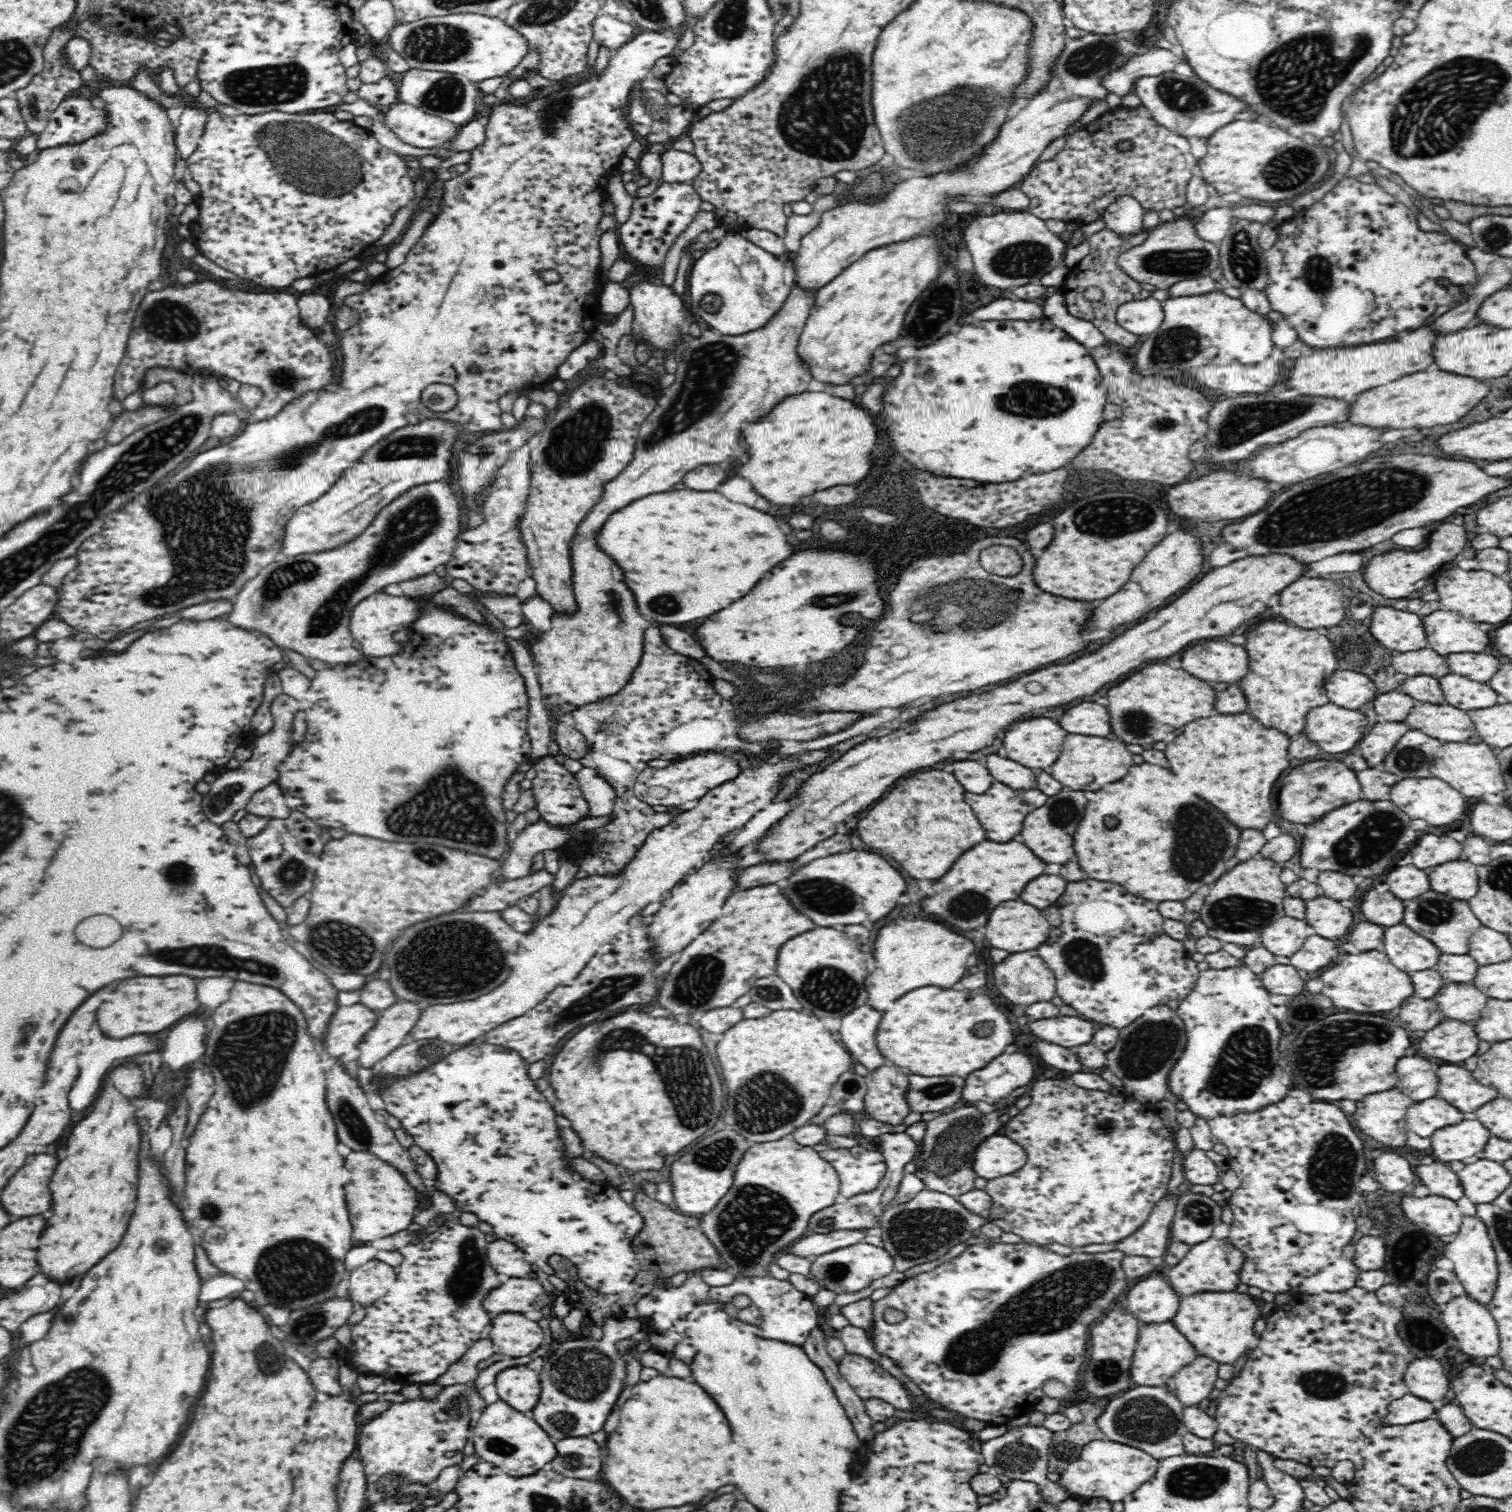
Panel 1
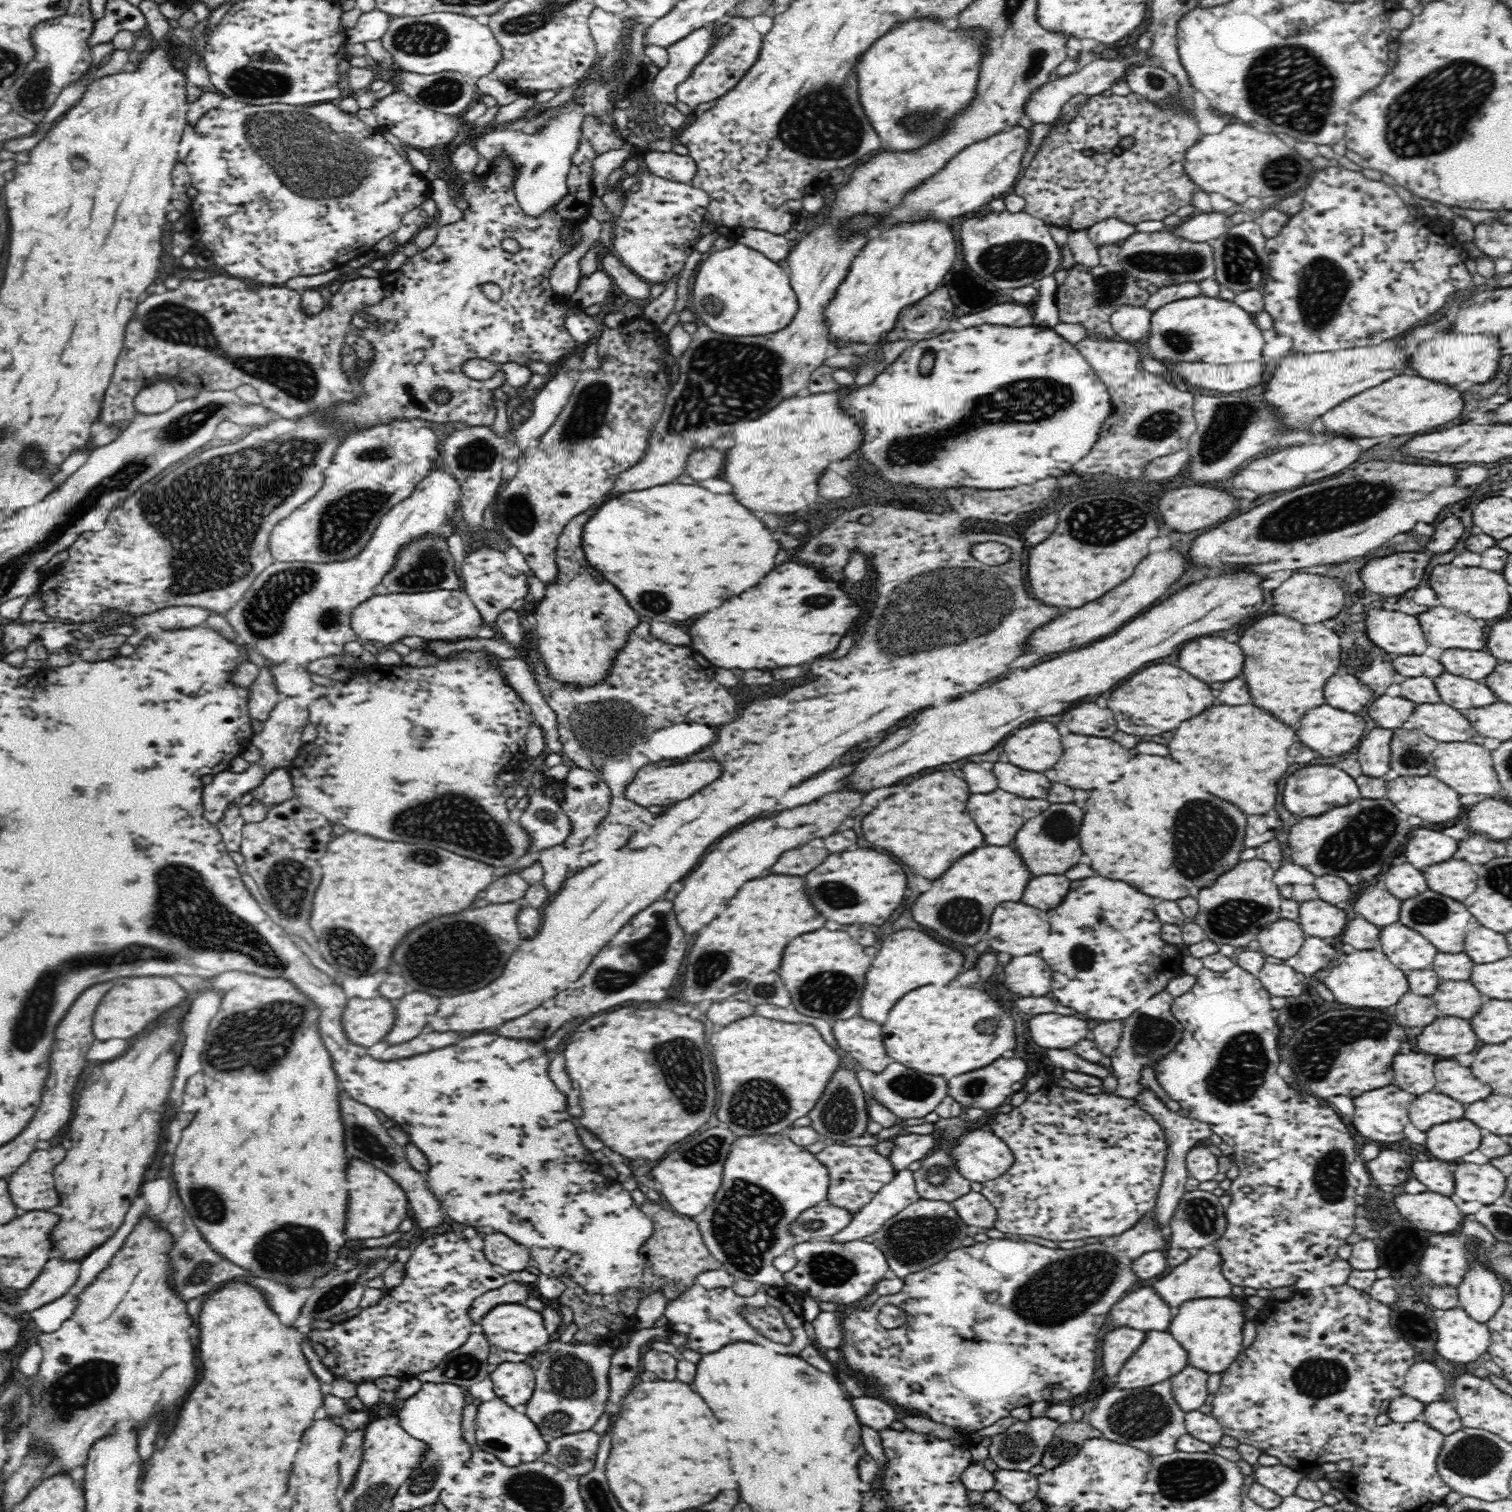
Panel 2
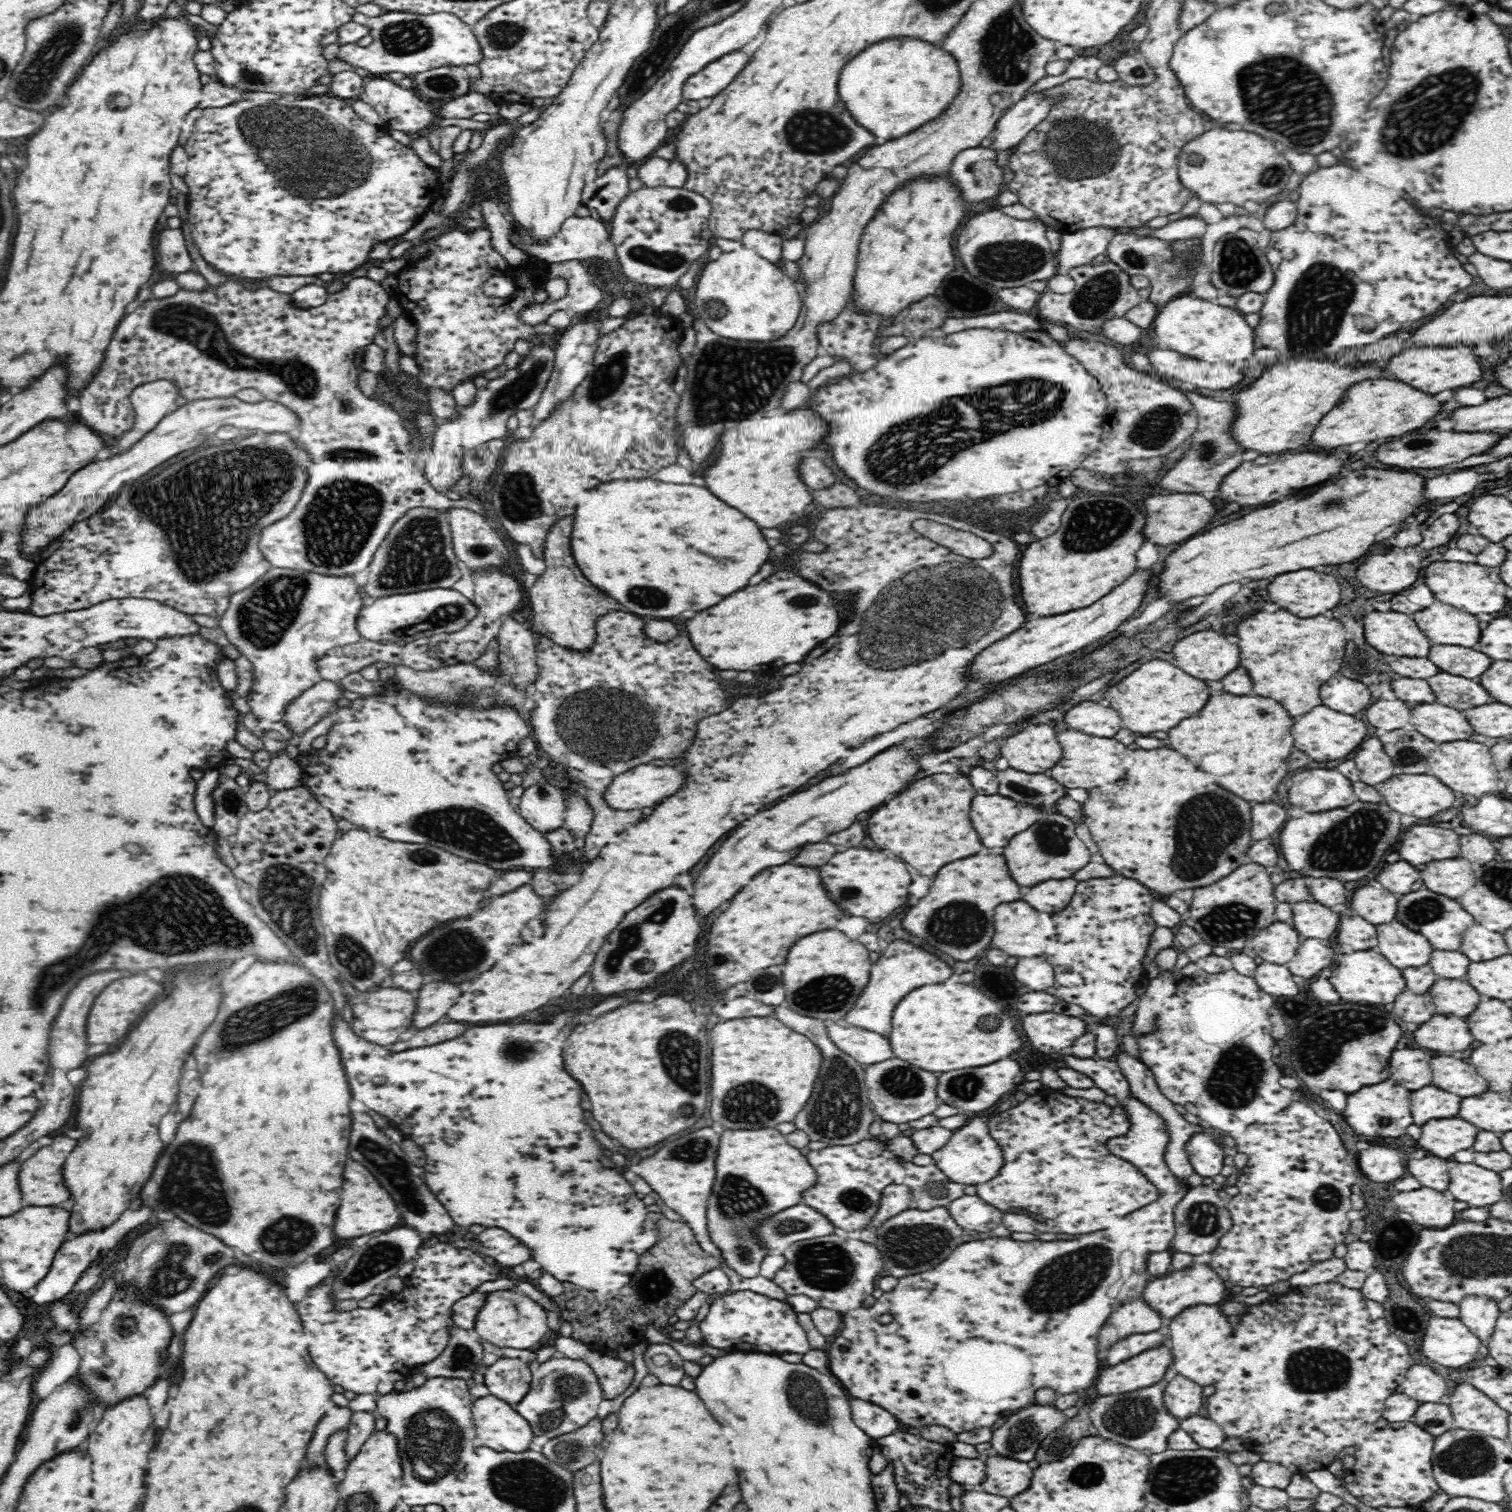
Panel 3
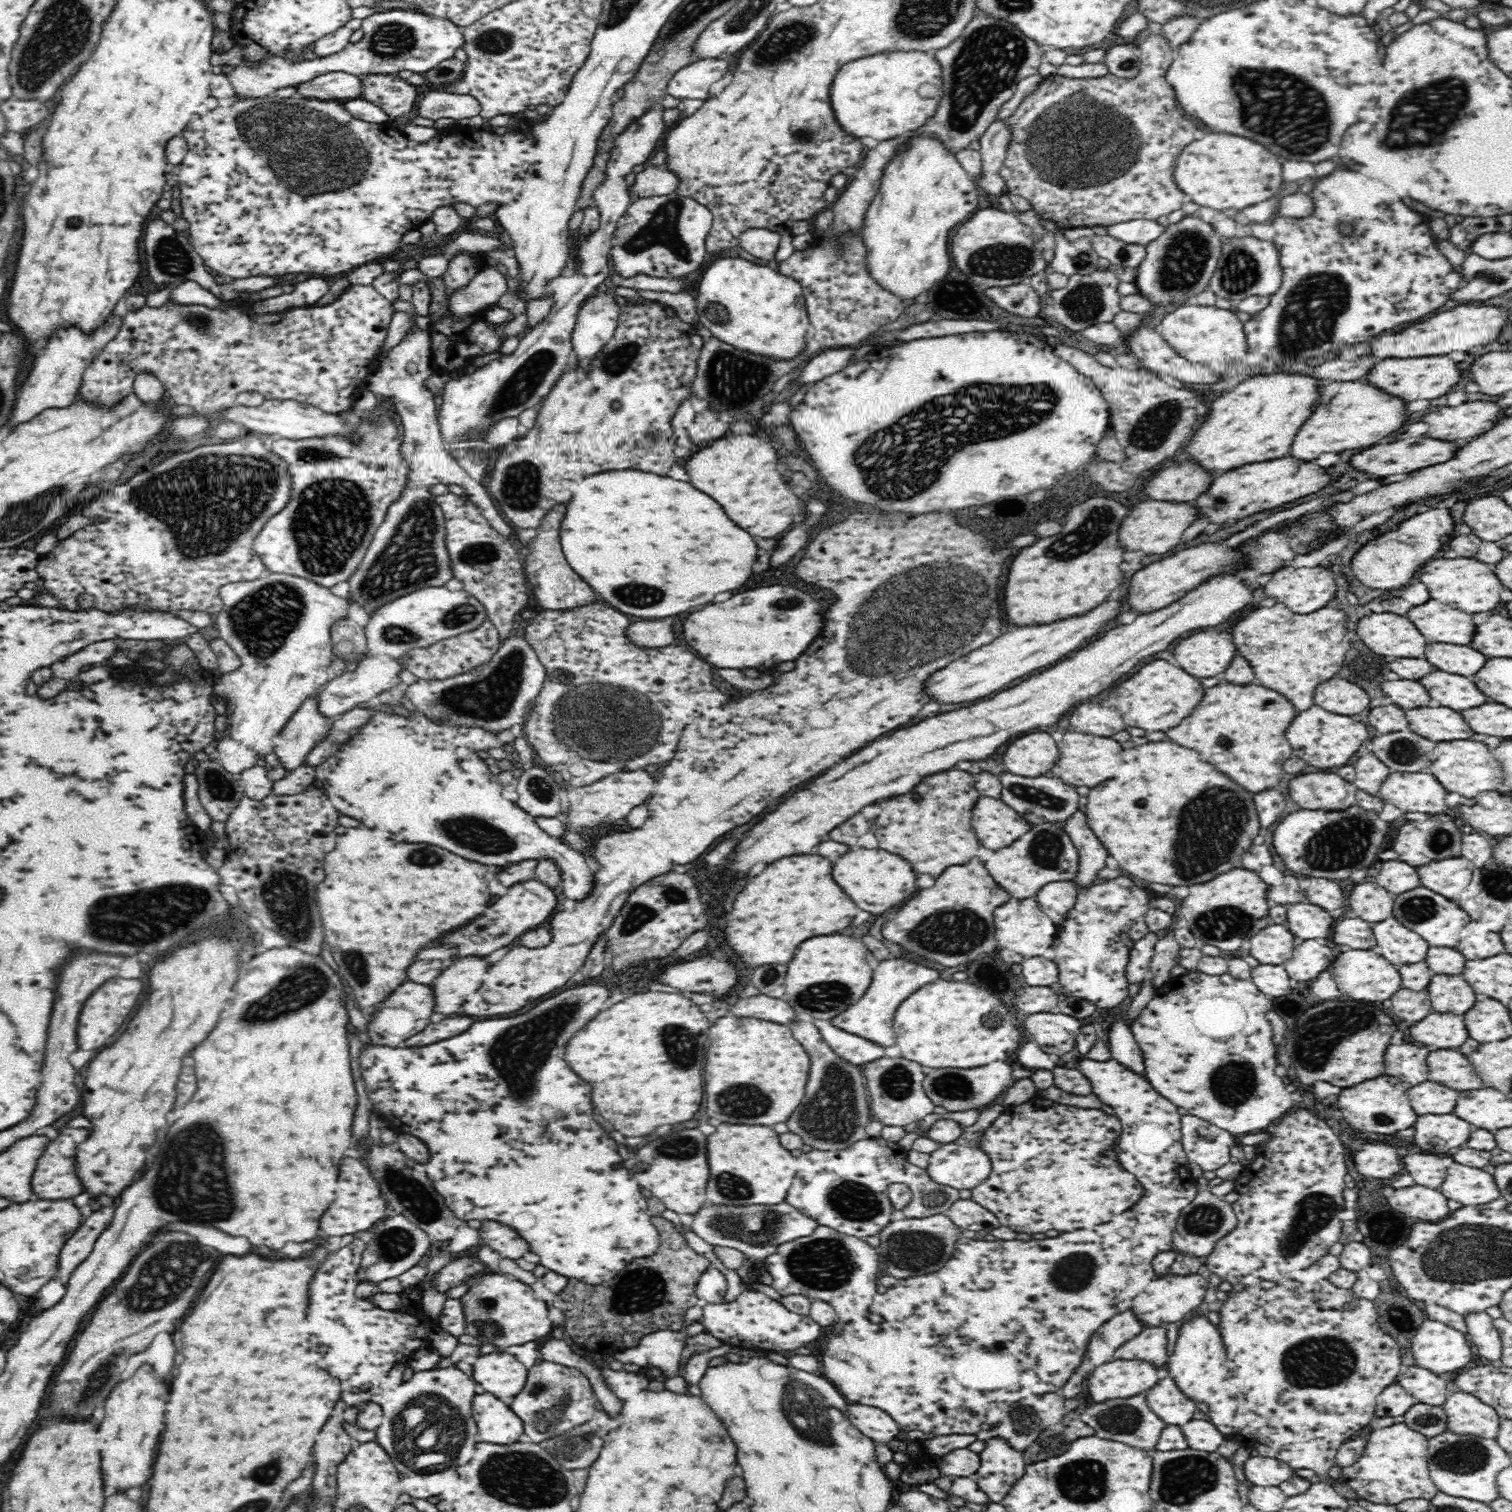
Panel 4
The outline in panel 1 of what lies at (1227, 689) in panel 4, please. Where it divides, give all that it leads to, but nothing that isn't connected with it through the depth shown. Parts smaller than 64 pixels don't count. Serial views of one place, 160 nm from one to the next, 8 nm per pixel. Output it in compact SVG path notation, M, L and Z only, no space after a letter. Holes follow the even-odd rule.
M1244 712L1194 720L1164 752L1172 772L1190 794L1214 804L1242 830L1262 830L1274 818L1270 794L1274 782L1288 768L1288 744L1290 738L1284 732L1264 728Z

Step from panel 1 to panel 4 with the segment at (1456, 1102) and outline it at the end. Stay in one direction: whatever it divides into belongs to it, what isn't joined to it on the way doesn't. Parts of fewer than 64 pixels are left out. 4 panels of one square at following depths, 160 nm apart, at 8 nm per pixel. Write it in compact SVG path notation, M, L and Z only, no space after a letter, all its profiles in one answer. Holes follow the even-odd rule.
M1438 1050L1428 1054L1430 1080L1450 1086L1454 1090L1478 1090L1484 1088L1482 1080L1476 1078L1476 1072L1470 1060L1456 1050Z

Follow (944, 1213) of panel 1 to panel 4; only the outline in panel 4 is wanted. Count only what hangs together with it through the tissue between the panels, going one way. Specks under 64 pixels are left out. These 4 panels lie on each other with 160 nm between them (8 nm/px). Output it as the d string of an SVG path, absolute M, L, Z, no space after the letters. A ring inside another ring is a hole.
M945 1214L890 1221L879 1235L881 1244L876 1249L879 1262L886 1275L895 1276L899 1280L936 1272L953 1256L955 1245L962 1233L963 1230Z

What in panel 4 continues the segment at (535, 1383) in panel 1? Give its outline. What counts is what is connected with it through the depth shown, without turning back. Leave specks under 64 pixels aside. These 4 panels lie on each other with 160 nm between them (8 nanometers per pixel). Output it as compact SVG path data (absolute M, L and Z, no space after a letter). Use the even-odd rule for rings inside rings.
M498 1351L477 1357L471 1376L486 1392L507 1401L524 1388L529 1368L513 1355Z

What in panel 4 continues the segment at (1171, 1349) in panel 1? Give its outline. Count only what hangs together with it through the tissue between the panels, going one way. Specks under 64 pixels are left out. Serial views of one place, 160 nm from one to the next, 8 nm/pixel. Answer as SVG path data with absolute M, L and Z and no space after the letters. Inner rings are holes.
M1114 1360L1090 1374L1088 1392L1095 1403L1127 1399L1152 1388L1161 1376L1160 1370L1144 1360Z

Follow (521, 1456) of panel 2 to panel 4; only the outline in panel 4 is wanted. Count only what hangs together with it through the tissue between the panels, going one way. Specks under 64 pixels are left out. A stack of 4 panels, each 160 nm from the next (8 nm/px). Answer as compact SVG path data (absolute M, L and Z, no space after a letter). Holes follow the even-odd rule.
M489 1392L474 1395L471 1411L480 1440L484 1442L514 1444L523 1433L522 1419L505 1400Z

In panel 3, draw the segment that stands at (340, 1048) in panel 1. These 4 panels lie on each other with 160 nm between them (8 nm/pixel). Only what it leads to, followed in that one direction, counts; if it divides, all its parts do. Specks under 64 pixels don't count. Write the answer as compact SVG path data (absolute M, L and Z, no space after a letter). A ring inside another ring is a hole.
M387 986L368 992L366 1001L353 1006L353 1031L368 1042L388 1047L399 1040L413 1024L414 1012L417 1007L416 992L400 987Z

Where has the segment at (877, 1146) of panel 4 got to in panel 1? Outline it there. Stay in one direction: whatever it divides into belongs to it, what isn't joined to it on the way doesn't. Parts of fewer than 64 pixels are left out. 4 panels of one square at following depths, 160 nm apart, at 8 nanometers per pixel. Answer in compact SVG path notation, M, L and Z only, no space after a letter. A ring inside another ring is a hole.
M854 1145L850 1148L827 1148L818 1154L838 1173L841 1201L877 1189L885 1178L887 1166L880 1151Z

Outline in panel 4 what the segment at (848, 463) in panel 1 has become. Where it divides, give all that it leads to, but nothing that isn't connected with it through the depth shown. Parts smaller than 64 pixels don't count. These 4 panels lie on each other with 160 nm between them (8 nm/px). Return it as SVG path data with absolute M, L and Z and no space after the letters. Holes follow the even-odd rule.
M754 434L720 438L714 444L696 450L694 456L686 462L686 472L694 488L718 500L734 524L760 538L774 538L788 531L794 516L803 511L798 496L782 480L776 468L778 456L774 448L766 442L766 438Z

